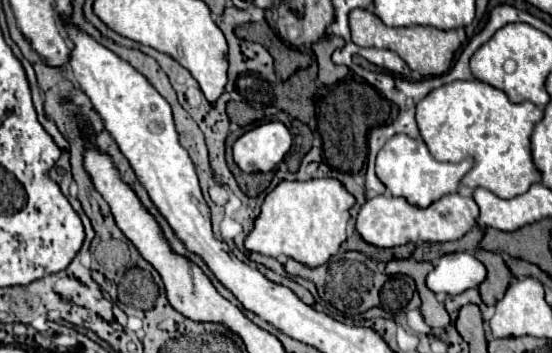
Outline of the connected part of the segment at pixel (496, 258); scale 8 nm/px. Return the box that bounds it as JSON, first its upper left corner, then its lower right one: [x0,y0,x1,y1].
[473,249,511,305]

